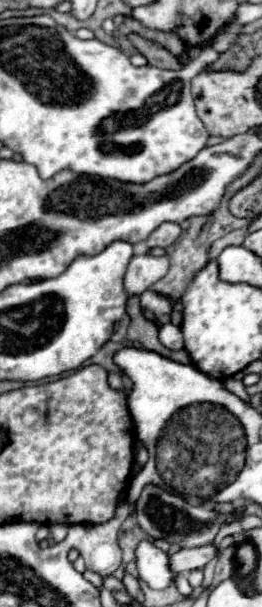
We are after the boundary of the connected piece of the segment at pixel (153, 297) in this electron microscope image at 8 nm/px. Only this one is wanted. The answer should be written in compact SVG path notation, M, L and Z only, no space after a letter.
M147 290L139 296L141 300L141 308L143 310L149 310L157 316L157 326L163 326L171 320L171 314L173 314L173 300L161 292L153 292L153 290Z

